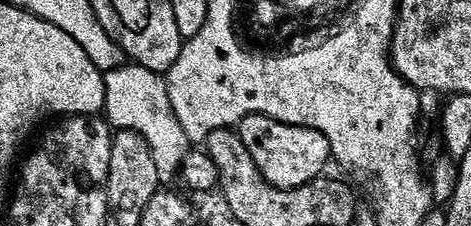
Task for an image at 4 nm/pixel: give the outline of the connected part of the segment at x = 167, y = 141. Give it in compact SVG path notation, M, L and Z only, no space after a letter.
M125 66L104 76L104 112L113 129L128 129L144 136L157 163L161 177L168 178L181 171L182 161L190 151L190 141L172 109L168 86L163 75L148 68Z

